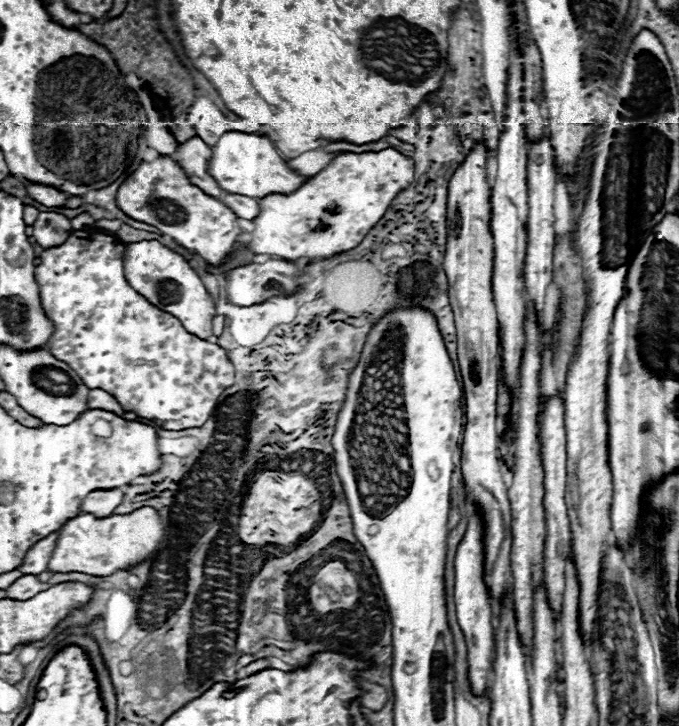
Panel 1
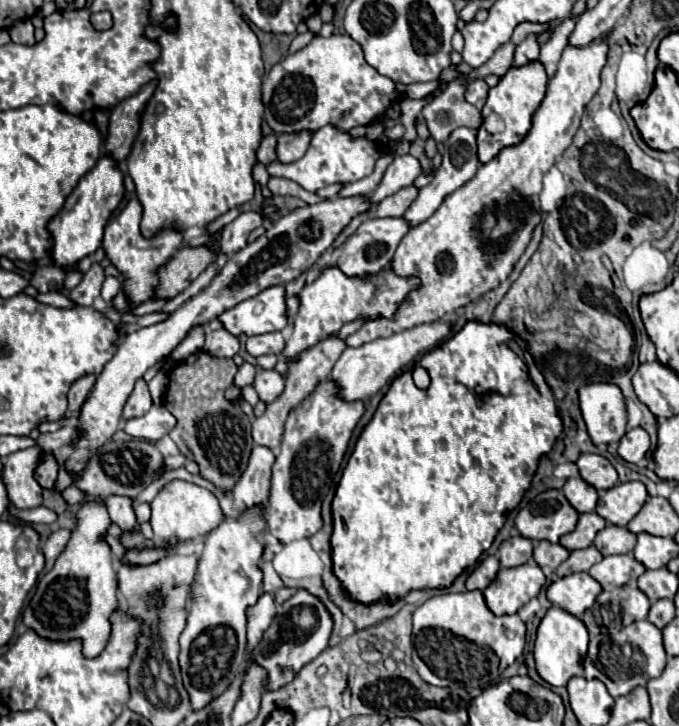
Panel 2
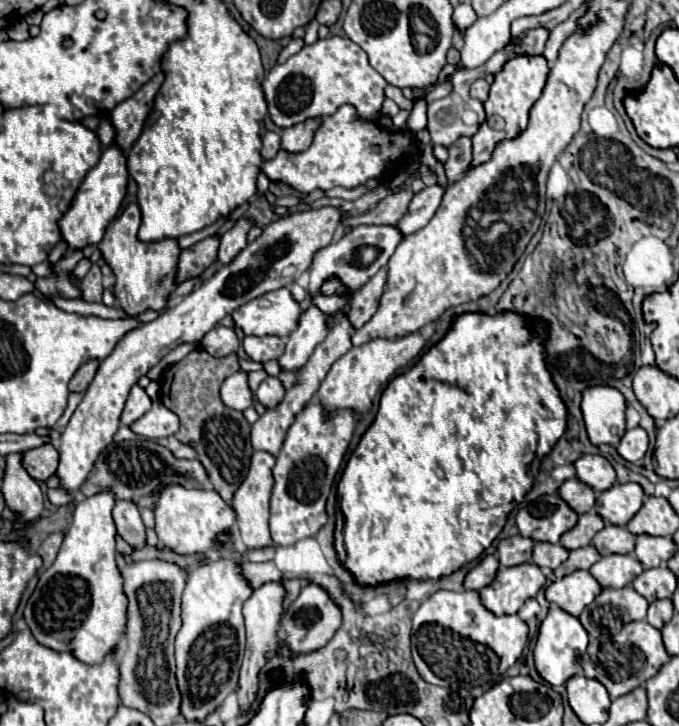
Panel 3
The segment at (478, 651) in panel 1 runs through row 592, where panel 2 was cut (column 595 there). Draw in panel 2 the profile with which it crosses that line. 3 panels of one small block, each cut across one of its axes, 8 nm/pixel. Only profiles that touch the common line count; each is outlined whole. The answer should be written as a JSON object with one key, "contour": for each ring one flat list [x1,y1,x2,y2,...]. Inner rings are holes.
{"contour":[[582,454,576,464,580,468,580,476,596,490,608,490,618,482,618,474,614,466,604,456]]}

